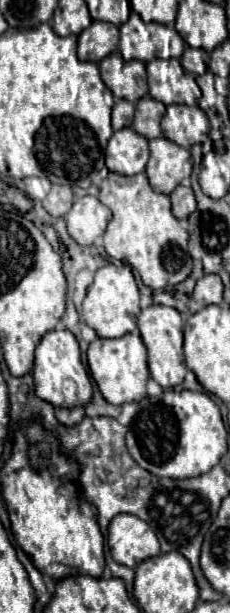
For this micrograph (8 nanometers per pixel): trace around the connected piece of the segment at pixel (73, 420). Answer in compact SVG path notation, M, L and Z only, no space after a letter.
M75 406L75 408L55 408L55 416L63 426L75 426L79 424L79 420L83 420L85 416L85 408L83 406Z

